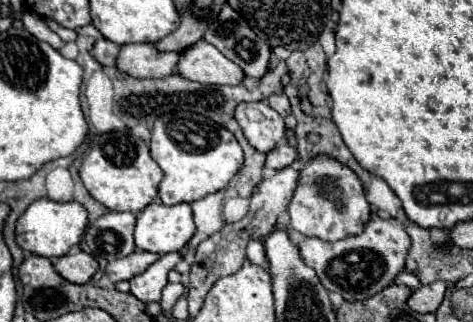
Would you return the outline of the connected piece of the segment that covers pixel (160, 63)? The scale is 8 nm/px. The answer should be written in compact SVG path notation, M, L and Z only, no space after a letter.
M125 44L117 68L133 78L165 78L177 70L179 52L161 52L155 44Z

